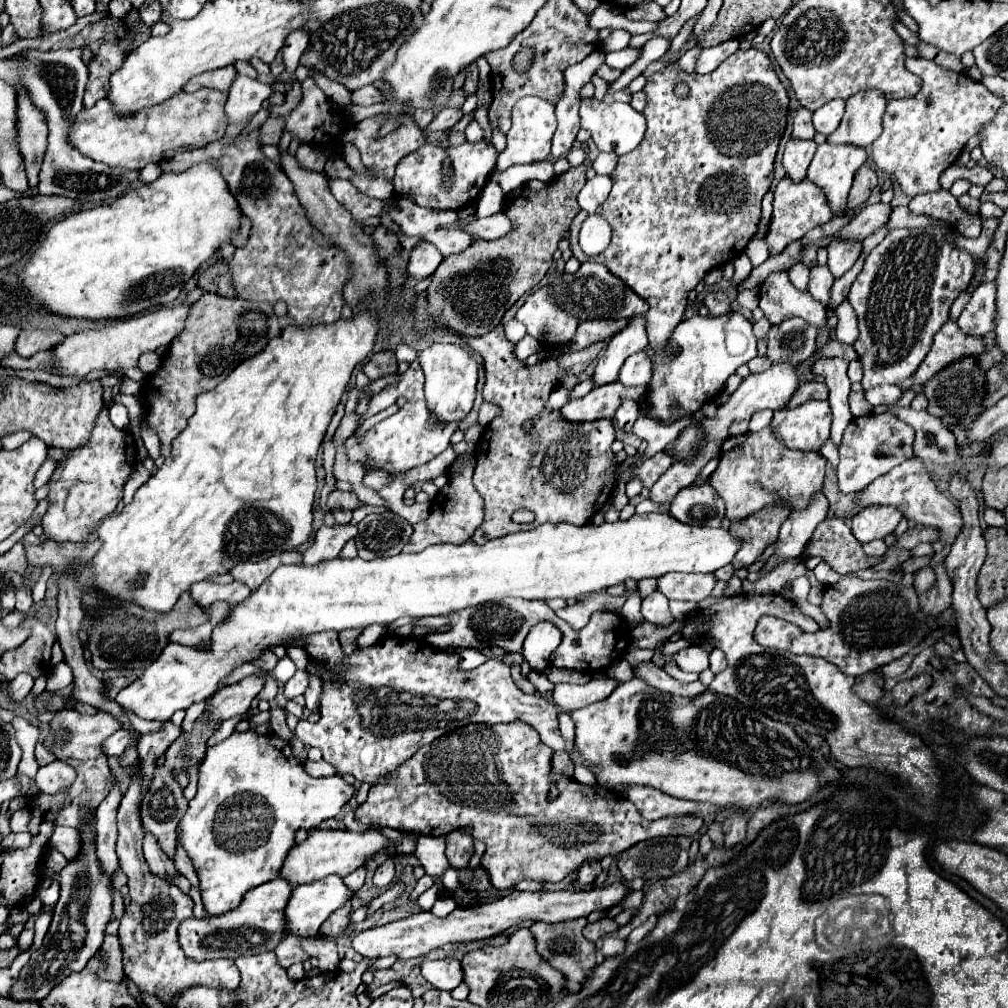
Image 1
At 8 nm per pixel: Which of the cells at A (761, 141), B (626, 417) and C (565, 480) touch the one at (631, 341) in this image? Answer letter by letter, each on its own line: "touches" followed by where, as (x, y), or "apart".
A: touches (645, 330)
B: apart
C: touches (602, 351)

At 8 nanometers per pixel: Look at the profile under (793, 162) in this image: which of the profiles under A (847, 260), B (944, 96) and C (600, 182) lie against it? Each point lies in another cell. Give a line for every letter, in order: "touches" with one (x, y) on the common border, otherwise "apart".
A: apart
B: apart
C: apart

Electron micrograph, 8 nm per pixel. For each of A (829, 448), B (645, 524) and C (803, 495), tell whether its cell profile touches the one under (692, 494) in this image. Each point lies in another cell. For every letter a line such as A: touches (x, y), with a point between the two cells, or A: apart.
A: apart
B: touches (692, 524)
C: touches (719, 497)

